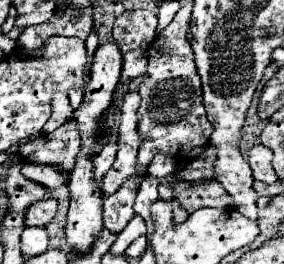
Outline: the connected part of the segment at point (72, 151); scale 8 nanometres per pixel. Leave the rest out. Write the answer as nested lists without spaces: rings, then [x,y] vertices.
[[[67,121],[53,133],[45,133],[39,137],[21,143],[17,153],[23,161],[31,163],[57,163],[59,169],[71,171],[75,165],[75,157],[79,153],[79,131],[73,121]]]

